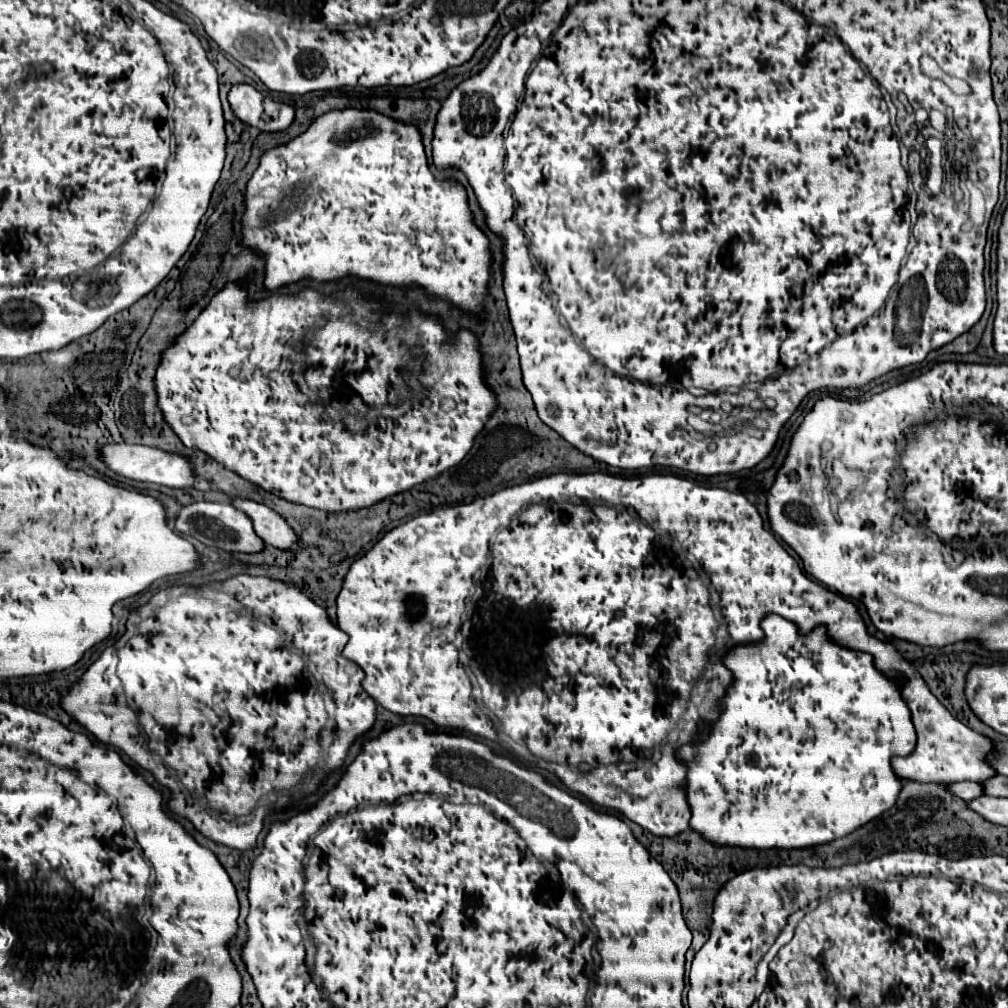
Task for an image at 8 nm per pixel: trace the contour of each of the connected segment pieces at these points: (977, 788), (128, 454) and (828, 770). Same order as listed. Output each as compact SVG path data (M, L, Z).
M952 782L950 786L946 786L946 790L958 798L962 798L964 802L968 802L970 798L978 798L982 796L982 784L980 782Z
M104 444L98 448L100 460L106 464L106 468L110 468L112 472L136 480L136 482L156 482L162 486L170 486L170 488L188 488L188 486L196 486L198 478L192 472L192 466L186 458L178 456L178 454L166 454L164 450L158 448L150 448L150 446L136 446L136 444Z
M772 614L762 620L762 630L766 638L758 650L750 650L750 646L738 646L738 650L730 650L726 656L726 666L730 666L734 674L734 686L722 698L724 712L718 722L712 722L708 728L708 736L704 742L686 744L678 750L678 756L688 764L688 804L692 808L690 826L694 832L702 834L706 840L718 842L718 846L742 846L742 848L808 848L822 842L830 842L834 838L842 838L842 834L850 834L858 826L870 822L878 814L886 812L894 798L898 798L898 790L902 790L904 782L894 778L894 770L890 768L890 758L894 754L910 754L914 750L914 726L910 720L910 710L906 702L902 702L898 684L880 674L874 668L874 660L866 652L852 652L834 646L834 642L826 642L822 630L812 630L810 634L798 634L792 622L778 618Z

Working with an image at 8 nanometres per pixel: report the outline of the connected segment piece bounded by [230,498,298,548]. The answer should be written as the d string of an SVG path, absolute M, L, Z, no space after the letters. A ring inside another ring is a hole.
M234 498L230 504L252 520L254 532L264 540L264 544L282 548L290 546L290 542L298 542L298 538L290 534L290 526L286 526L286 522L282 522L282 518L278 518L278 514L274 514L274 510L270 510L268 506L244 498Z

